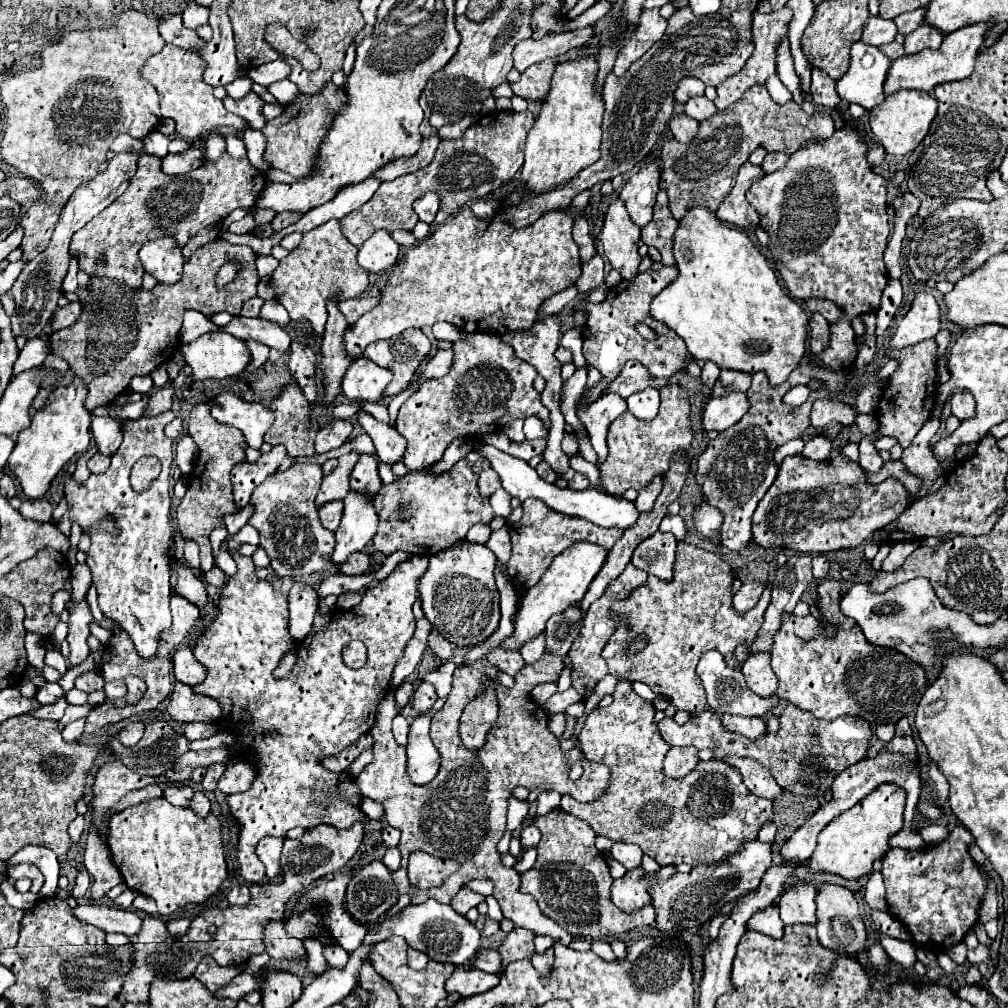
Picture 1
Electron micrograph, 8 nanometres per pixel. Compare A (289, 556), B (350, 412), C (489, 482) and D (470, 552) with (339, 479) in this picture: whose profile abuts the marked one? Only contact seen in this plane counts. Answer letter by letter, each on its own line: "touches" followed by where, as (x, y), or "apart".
A: touches (317, 494)
B: apart
C: apart
D: apart

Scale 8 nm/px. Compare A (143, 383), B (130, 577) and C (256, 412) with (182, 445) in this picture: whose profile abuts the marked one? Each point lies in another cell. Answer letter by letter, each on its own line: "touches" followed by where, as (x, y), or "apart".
A: apart
B: touches (173, 455)
C: apart

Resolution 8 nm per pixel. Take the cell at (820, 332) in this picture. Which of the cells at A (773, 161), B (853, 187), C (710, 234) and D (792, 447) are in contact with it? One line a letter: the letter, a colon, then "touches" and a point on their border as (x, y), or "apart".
A: apart
B: touches (828, 341)
C: touches (807, 336)
D: apart

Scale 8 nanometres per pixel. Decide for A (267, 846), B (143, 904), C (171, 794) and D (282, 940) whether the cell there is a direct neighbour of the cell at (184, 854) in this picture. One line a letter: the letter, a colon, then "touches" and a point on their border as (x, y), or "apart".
A: apart
B: touches (150, 898)
C: touches (173, 804)
D: apart

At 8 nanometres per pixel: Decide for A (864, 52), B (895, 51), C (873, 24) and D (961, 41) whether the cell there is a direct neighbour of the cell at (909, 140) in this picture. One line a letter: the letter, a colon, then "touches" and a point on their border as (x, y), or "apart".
A: touches (877, 104)
B: apart
C: apart
D: touches (910, 89)

